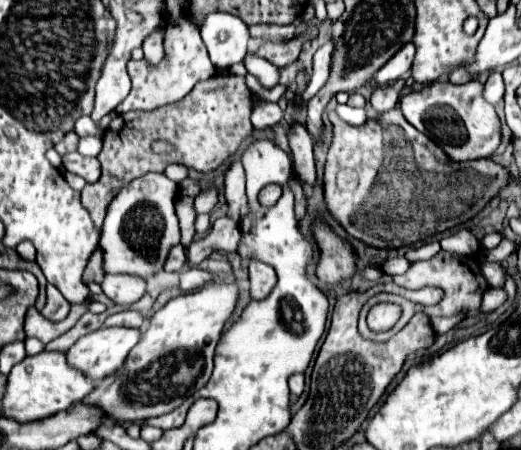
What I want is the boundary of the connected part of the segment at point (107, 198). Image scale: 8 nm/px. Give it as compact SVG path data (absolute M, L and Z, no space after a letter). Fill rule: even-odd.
M222 74L222 76L210 78L208 82L200 82L200 86L196 86L196 90L188 94L188 98L182 98L176 104L168 104L152 112L128 112L128 114L122 114L120 118L114 118L104 132L104 146L102 146L102 152L98 154L98 160L102 164L102 176L96 184L86 184L82 190L82 204L90 212L94 224L98 228L102 226L108 204L118 194L118 190L128 186L128 182L132 182L134 178L140 178L148 172L164 172L168 164L182 164L188 170L196 170L202 174L214 172L226 158L230 158L240 148L240 144L246 138L252 136L250 114L252 114L252 100L250 100L250 90L246 88L244 78ZM158 140L172 144L174 150L168 154L156 154L152 150L152 142L158 142Z

